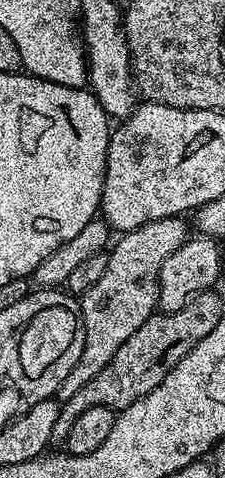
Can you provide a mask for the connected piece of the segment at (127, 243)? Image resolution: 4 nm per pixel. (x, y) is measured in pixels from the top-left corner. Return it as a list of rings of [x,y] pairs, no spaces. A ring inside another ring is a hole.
[[[169,216],[156,222],[148,222],[131,232],[123,232],[117,237],[118,245],[116,245],[116,240],[113,247],[109,249],[108,266],[104,266],[104,275],[98,279],[96,286],[92,286],[92,290],[88,290],[80,298],[82,321],[86,331],[84,350],[80,354],[80,362],[76,362],[76,366],[72,366],[68,378],[64,378],[64,382],[58,388],[57,399],[59,401],[72,398],[72,394],[76,394],[76,390],[80,390],[88,382],[92,382],[92,378],[96,378],[96,374],[100,374],[100,370],[104,370],[104,366],[108,366],[108,362],[112,362],[112,354],[116,354],[116,350],[120,350],[120,346],[124,346],[124,342],[128,342],[128,338],[132,338],[132,334],[136,334],[136,330],[140,330],[140,326],[144,326],[144,322],[148,322],[148,318],[155,315],[158,308],[160,266],[164,266],[164,258],[168,258],[168,254],[180,250],[182,243],[187,240],[188,232],[186,232],[184,221],[182,216]]]

